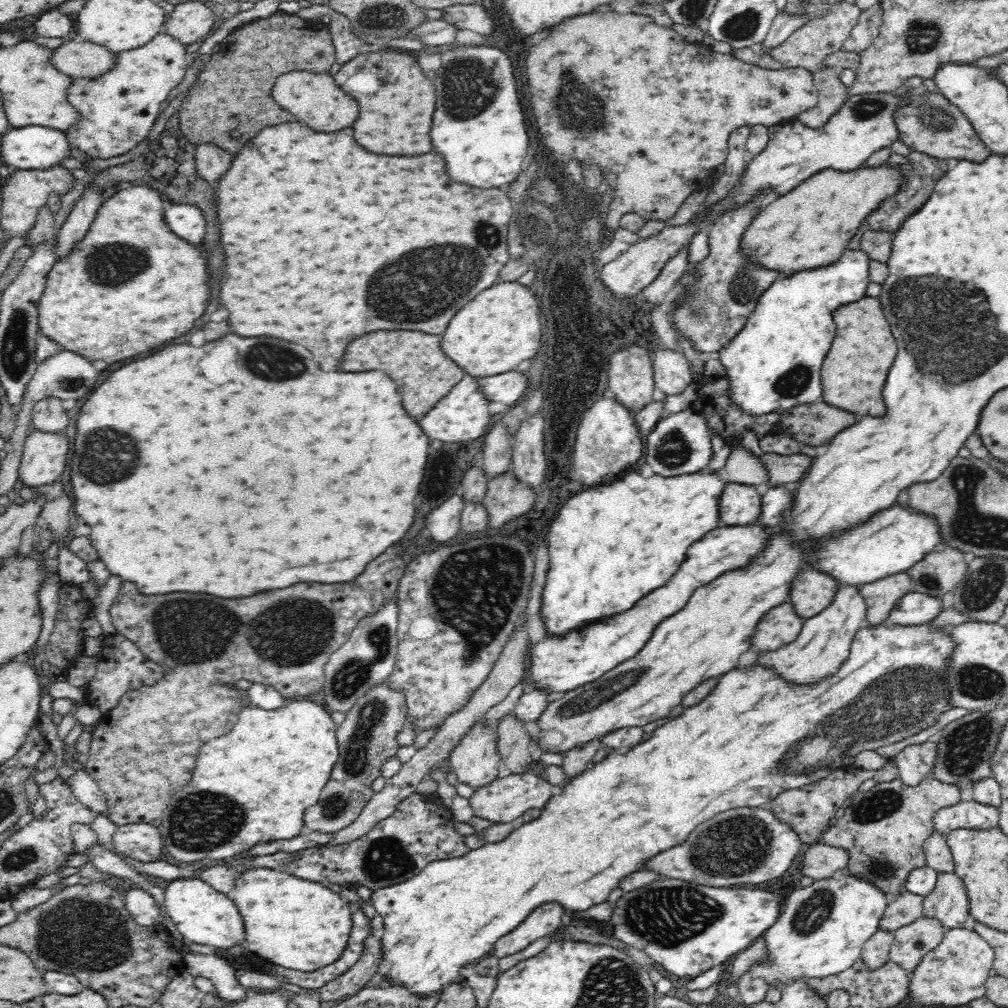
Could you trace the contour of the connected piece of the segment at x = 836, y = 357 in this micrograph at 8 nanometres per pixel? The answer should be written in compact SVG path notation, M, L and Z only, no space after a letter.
M865 296L837 308L833 312L837 333L832 348L822 364L822 402L854 413L859 418L884 416L886 404L882 400L882 388L886 384L888 370L896 358L896 342L890 325L882 312L878 297Z

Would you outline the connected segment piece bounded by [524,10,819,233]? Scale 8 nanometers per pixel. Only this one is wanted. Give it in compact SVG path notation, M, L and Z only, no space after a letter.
M611 10L604 12L592 12L592 14L578 15L576 18L562 20L546 40L536 44L536 56L528 52L526 64L524 64L526 78L528 78L528 90L532 110L536 116L536 124L542 136L542 142L556 160L567 163L568 160L582 160L600 164L603 174L607 174L608 184L615 188L613 200L609 204L607 214L607 226L605 231L611 233L619 228L620 219L626 213L636 213L645 217L646 221L669 221L680 210L684 200L692 192L701 189L710 180L716 170L716 166L724 163L728 156L728 139L735 128L744 126L771 125L789 122L806 110L817 106L819 102L818 89L814 85L813 72L804 68L766 69L751 63L744 62L734 57L733 54L718 54L710 47L703 44L689 44L673 29L658 26L654 19L645 12L630 12L621 14Z

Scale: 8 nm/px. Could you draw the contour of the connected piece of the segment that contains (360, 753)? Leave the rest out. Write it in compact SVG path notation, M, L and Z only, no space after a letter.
M386 682L376 685L364 696L361 696L356 704L345 714L345 720L337 726L337 741L339 746L339 757L331 770L324 788L321 790L319 804L308 807L304 811L304 822L306 832L318 830L318 832L338 832L358 818L363 811L365 804L375 793L372 791L372 782L380 776L380 766L386 762L388 756L396 754L398 743L396 743L396 734L400 733L406 726L406 703L402 691L390 689Z

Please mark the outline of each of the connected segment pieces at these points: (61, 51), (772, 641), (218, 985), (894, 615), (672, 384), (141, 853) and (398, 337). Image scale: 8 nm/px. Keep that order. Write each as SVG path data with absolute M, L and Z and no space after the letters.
M72 40L53 50L51 61L60 72L74 79L95 79L115 67L117 56L101 44Z
M790 600L771 608L757 624L751 648L756 652L776 650L784 644L794 642L804 621Z
M186 953L183 956L185 971L192 977L202 976L214 984L215 992L226 1001L240 1001L247 989L236 979L237 971L226 959L210 954Z
M910 592L899 600L889 618L898 625L916 626L931 623L943 610L940 597Z
M660 349L653 355L655 387L667 395L684 392L693 382L693 372L683 351Z
M136 823L118 825L112 838L117 853L140 862L154 862L162 854L164 839L156 825Z
M376 332L366 334L348 344L344 354L342 370L346 372L366 372L372 368L380 368L388 372L390 378L396 380L402 392L404 408L410 416L426 416L432 406L436 406L462 378L464 370L452 364L448 356L444 356L440 348L442 336L426 334L426 332Z

